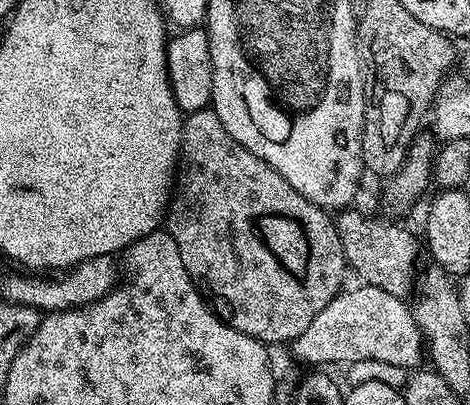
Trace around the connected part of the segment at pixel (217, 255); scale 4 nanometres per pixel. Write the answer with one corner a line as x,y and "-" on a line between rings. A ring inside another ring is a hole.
207,107
195,113
185,114
182,122
182,148
178,150
174,188
164,214
164,229
172,235
172,239
176,239
176,248
180,251
184,271
188,271
199,293
212,302
214,312
227,325
257,341
293,343
300,335
304,335
304,331
308,331
312,319
316,319
316,315
320,315
320,311
324,311
324,307
328,307
328,303
332,303
332,299
343,292
342,280
345,279
346,273
348,274
348,266
335,218
327,210
304,199
304,195
300,195
300,191
296,191
296,187
292,187
292,183
288,183
288,179
281,177
271,165
264,163
264,159
260,159
252,151
245,149
236,139
232,139
224,123
220,123
220,119
214,114
213,108

